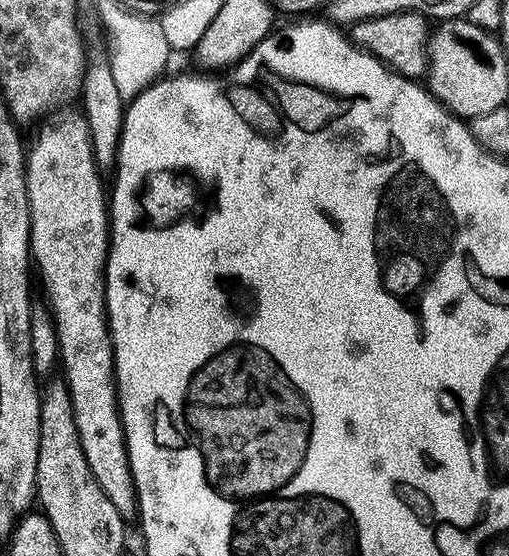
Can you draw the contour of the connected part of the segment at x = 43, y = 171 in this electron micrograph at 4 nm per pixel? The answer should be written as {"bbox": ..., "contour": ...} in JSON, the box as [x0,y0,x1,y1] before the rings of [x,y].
{"bbox":[25,108,137,520],"contour":[[[62,108],[46,117],[40,123],[41,131],[37,139],[27,150],[27,161],[25,163],[26,190],[30,204],[30,252],[32,254],[32,265],[35,267],[36,277],[41,277],[45,290],[49,293],[47,305],[53,311],[53,320],[57,323],[57,339],[59,340],[60,369],[65,369],[63,381],[71,392],[71,404],[75,412],[75,426],[79,428],[79,442],[83,444],[83,454],[87,456],[87,464],[91,464],[91,472],[107,492],[107,500],[115,504],[115,508],[126,520],[136,519],[137,512],[137,490],[133,487],[133,473],[129,471],[129,454],[125,451],[125,427],[121,425],[121,415],[117,404],[117,383],[113,377],[113,338],[109,335],[109,319],[105,310],[105,262],[109,256],[109,240],[111,237],[111,215],[107,209],[107,186],[101,183],[102,171],[97,165],[97,157],[93,154],[93,137],[89,134],[89,120],[84,113],[77,108]]]}

